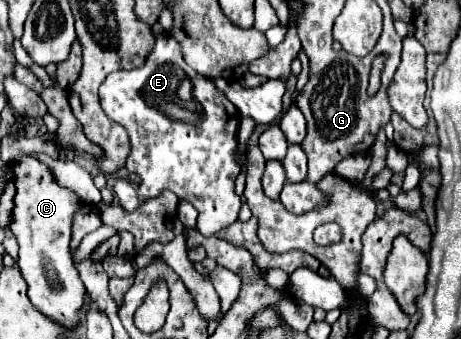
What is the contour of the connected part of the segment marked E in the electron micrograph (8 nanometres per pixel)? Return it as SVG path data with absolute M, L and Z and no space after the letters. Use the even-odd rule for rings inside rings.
M159 36L151 56L147 56L143 68L119 70L105 78L99 88L99 98L105 114L125 126L131 140L131 154L127 156L125 168L141 176L141 186L135 192L115 192L119 204L125 210L139 208L147 198L155 198L161 190L171 190L179 200L189 200L197 212L197 230L203 236L213 236L237 220L241 208L241 198L235 194L235 178L239 176L239 166L235 162L237 148L237 128L239 112L237 108L219 92L211 78L199 76L189 64L185 64L179 44L171 36Z

